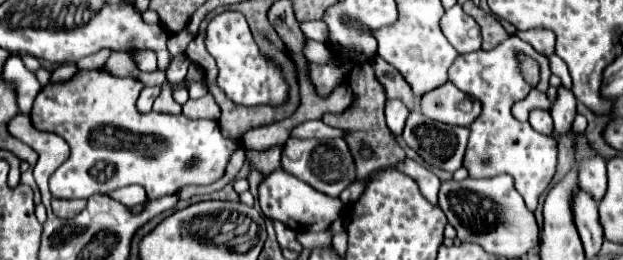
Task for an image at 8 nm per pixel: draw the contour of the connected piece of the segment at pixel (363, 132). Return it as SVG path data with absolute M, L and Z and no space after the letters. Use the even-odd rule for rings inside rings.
M365 62L365 66L361 66L361 70L353 70L353 78L349 78L349 84L357 96L357 100L343 112L339 114L323 114L323 122L329 126L337 126L343 128L347 132L345 141L351 146L351 154L357 164L357 178L365 178L371 172L385 168L385 166L393 166L397 162L401 162L405 158L405 150L397 144L393 132L387 128L385 124L385 116L383 116L383 106L385 106L385 88L381 86L381 82L377 82L375 74L373 74L373 66L369 62ZM362 144L367 144L371 148L371 158L362 158L359 154L359 148Z

